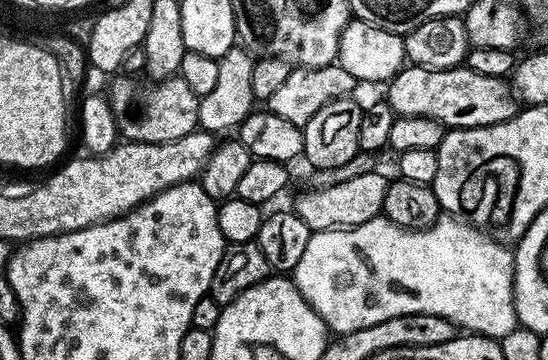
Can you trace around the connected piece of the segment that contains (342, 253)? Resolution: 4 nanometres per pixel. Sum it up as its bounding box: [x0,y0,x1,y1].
[290,214,518,338]

